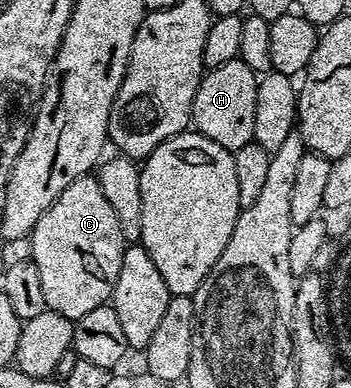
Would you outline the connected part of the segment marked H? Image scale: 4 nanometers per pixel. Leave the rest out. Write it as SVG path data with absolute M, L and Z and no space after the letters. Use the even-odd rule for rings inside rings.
M239 59L209 69L202 76L193 100L191 121L196 132L230 151L250 144L255 131L255 95L258 80L258 74Z

